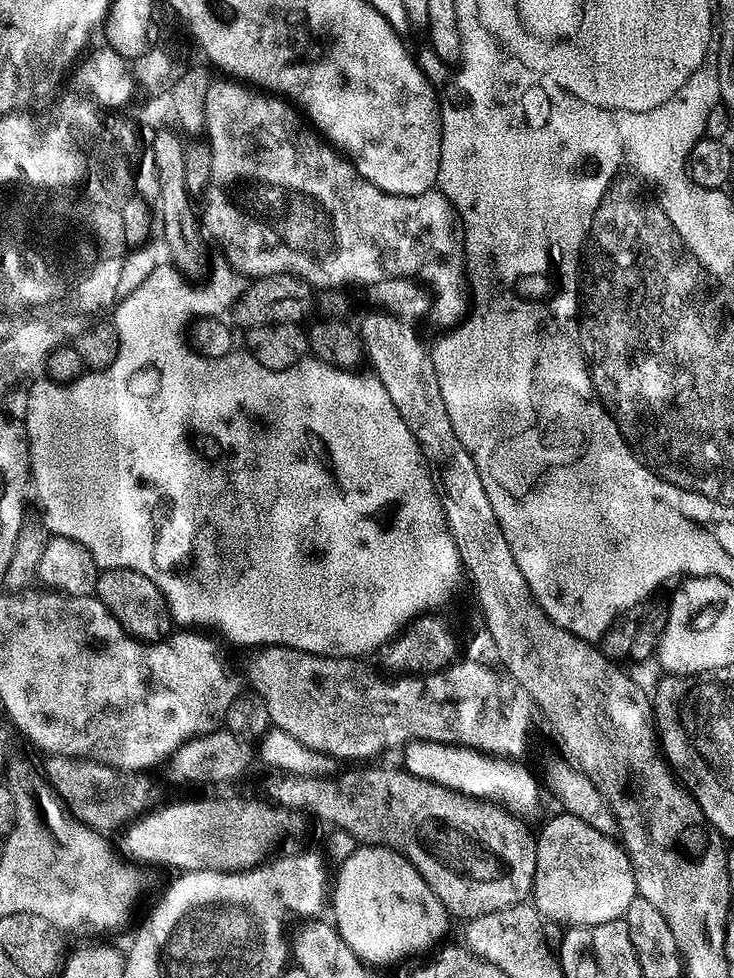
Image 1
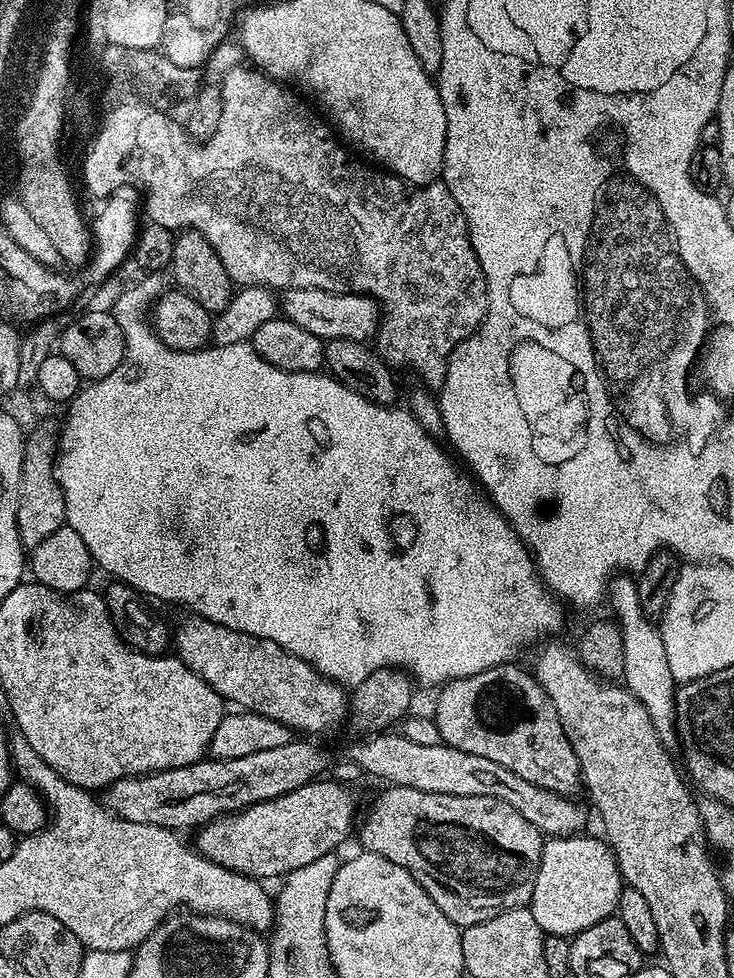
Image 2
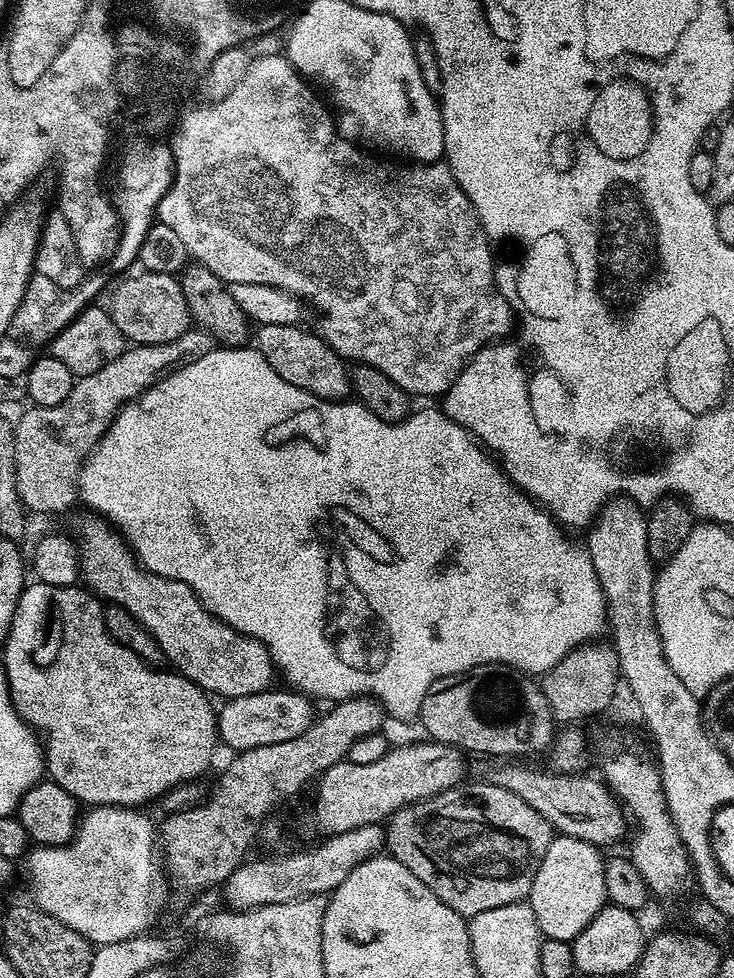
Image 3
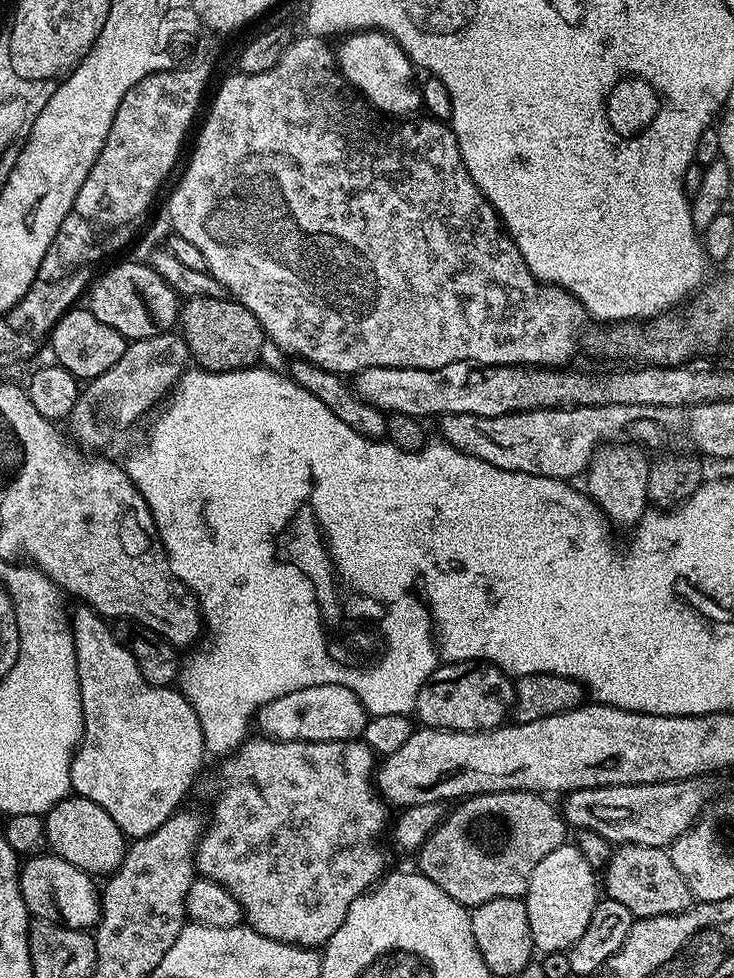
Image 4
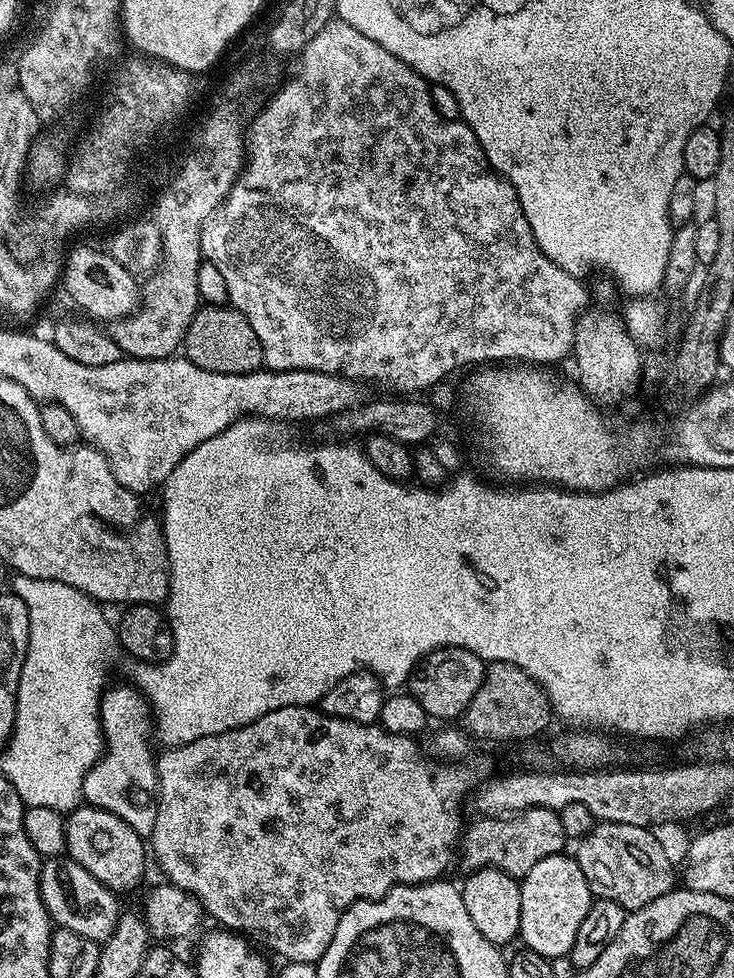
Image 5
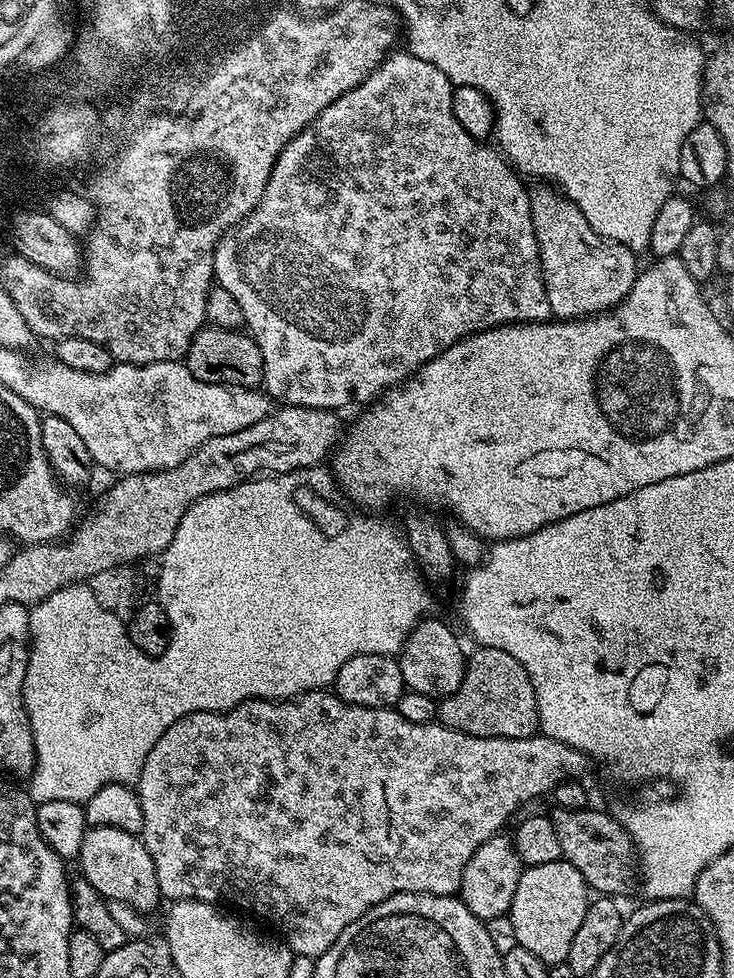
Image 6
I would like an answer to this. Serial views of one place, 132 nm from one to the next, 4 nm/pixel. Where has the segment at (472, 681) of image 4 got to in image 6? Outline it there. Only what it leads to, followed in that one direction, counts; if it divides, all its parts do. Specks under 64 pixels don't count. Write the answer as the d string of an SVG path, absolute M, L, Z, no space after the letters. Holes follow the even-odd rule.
M421 618L410 630L404 645L399 650L398 659L405 689L409 692L426 694L432 700L439 702L444 697L454 694L458 686L462 686L466 648L460 645L460 640L452 633L450 625L443 624L440 620L428 619Z

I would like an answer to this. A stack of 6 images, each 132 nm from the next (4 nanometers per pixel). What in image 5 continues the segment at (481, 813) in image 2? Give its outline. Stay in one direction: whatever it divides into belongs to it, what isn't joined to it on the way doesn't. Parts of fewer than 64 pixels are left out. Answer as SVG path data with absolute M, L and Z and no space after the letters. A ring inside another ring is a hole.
M531 808L515 812L513 816L490 816L473 819L473 824L463 829L462 839L458 845L458 864L464 867L465 873L476 872L480 868L497 868L506 874L522 878L542 862L542 858L559 856L565 851L566 837L562 830L560 813L552 812L549 808Z

